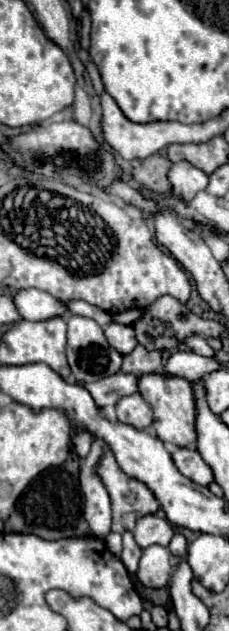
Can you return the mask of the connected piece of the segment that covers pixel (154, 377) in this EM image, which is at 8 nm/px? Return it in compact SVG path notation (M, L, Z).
M160 373L142 375L138 381L142 399L152 407L154 413L154 431L158 439L164 443L172 443L178 447L188 447L196 441L196 397L192 391L192 383L180 377L166 377Z

